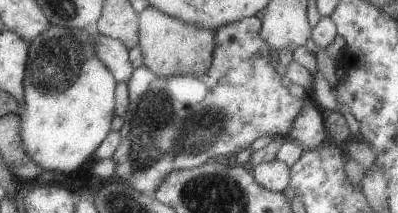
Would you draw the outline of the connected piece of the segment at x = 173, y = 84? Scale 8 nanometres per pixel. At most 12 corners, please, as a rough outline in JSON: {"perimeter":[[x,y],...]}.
{"perimeter":[[250,16],[202,75],[142,65],[111,155],[153,194],[174,170],[288,139],[302,98]]}

